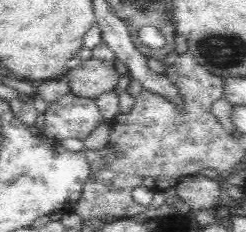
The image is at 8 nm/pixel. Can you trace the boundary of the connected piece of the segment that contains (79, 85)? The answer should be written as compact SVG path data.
M91 58L70 69L66 74L66 81L71 93L76 96L98 98L104 92L116 88L120 74L113 62Z

